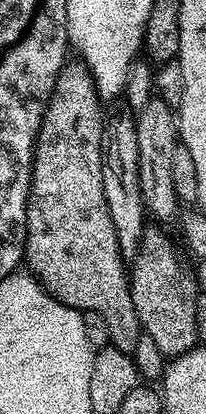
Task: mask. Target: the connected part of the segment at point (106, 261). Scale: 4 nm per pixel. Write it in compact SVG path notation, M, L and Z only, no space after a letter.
M70 62L61 70L53 95L45 107L41 127L37 130L37 145L33 149L33 180L29 186L27 205L24 262L31 274L59 302L82 313L97 311L99 317L107 321L110 344L132 355L142 329L135 313L135 301L131 301L131 275L127 270L127 261L121 256L115 224L111 221L111 213L107 213L107 197L103 197L103 100L97 93L93 76L78 63Z

